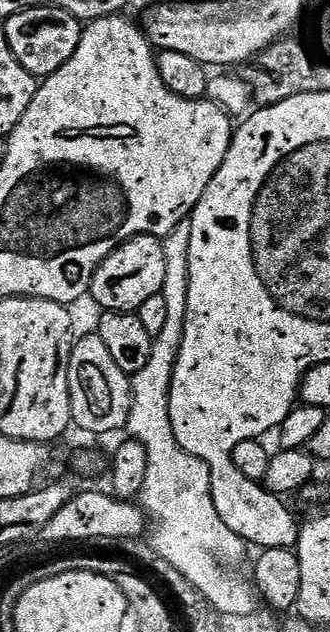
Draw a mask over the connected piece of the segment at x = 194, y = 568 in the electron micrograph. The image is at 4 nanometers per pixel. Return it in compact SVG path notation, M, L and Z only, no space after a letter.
M191 221L178 224L174 232L163 239L166 252L166 280L162 291L166 300L166 325L158 336L152 339L150 360L142 368L142 372L131 375L132 403L126 427L127 433L136 438L146 448L146 484L142 484L138 502L145 515L150 519L150 545L162 560L167 560L216 610L219 615L248 616L258 609L258 595L253 579L244 575L244 561L248 558L249 547L243 538L239 538L226 524L222 524L222 516L218 516L218 508L214 508L214 496L210 488L210 468L198 456L190 456L178 440L174 440L174 428L170 424L170 384L174 376L174 368L178 360L178 352L182 348L182 332L186 324L188 311L188 289L190 288L190 228Z

